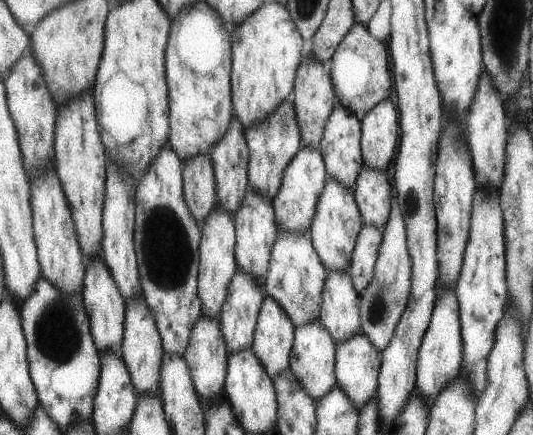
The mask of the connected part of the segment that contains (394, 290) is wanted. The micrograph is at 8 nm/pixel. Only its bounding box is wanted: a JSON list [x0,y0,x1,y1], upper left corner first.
[358,187,411,350]

